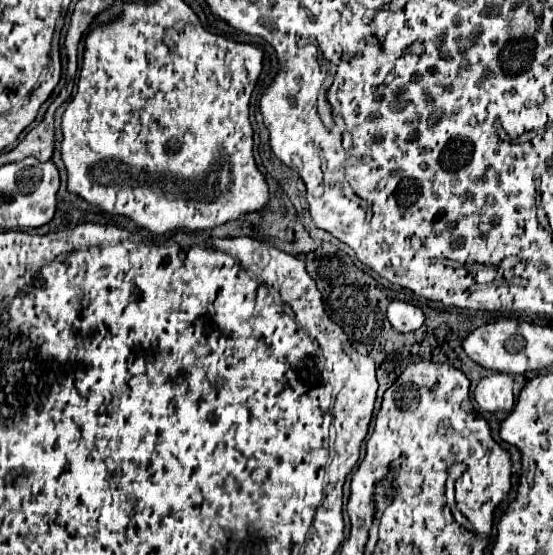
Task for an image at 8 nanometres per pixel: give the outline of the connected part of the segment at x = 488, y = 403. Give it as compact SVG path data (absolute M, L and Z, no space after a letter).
M494 372L479 380L475 388L477 404L487 412L510 412L514 407L513 376Z

